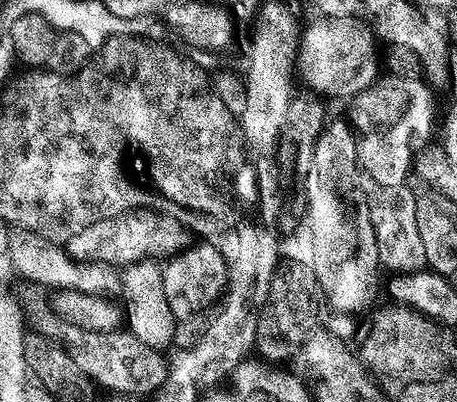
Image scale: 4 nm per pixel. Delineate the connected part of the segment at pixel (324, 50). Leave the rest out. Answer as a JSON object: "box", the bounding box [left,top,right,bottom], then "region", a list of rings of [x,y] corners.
{"box":[295,16,379,98],"region":[[[321,16],[304,25],[299,47],[295,52],[295,68],[301,80],[318,97],[352,98],[378,83],[379,47],[366,21],[338,16]]]}

